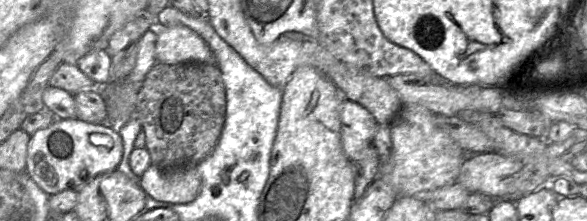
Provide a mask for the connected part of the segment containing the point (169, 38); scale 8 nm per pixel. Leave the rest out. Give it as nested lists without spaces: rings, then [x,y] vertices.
[[[176,25],[170,27],[157,27],[156,29],[151,29],[157,32],[157,41],[155,48],[155,58],[157,62],[175,65],[180,63],[206,63],[210,65],[216,65],[216,58],[207,45],[207,43],[191,28],[183,25]]]

